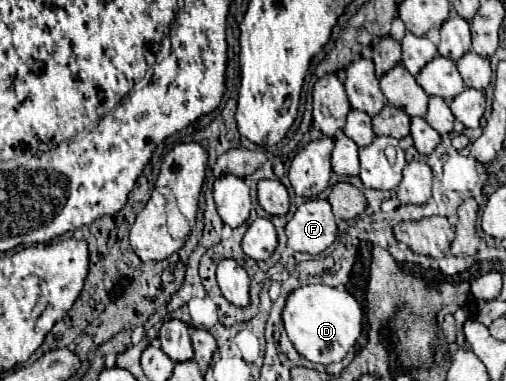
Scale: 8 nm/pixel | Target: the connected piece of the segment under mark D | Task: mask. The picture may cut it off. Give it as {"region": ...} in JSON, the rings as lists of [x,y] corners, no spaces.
{"region":[[[305,285],[295,289],[283,309],[283,323],[297,353],[311,363],[329,365],[341,361],[363,331],[363,311],[347,291],[327,285]]]}

